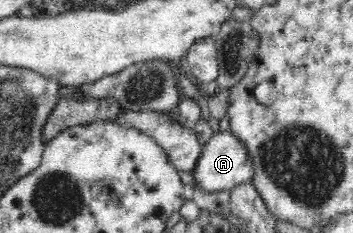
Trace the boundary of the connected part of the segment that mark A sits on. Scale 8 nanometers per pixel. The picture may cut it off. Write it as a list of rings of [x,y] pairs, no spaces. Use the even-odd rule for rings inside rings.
[[[232,131],[219,132],[213,135],[203,147],[203,153],[197,161],[197,169],[193,171],[193,178],[197,180],[197,187],[209,193],[231,190],[241,182],[252,181],[255,175],[253,156],[245,142]]]

